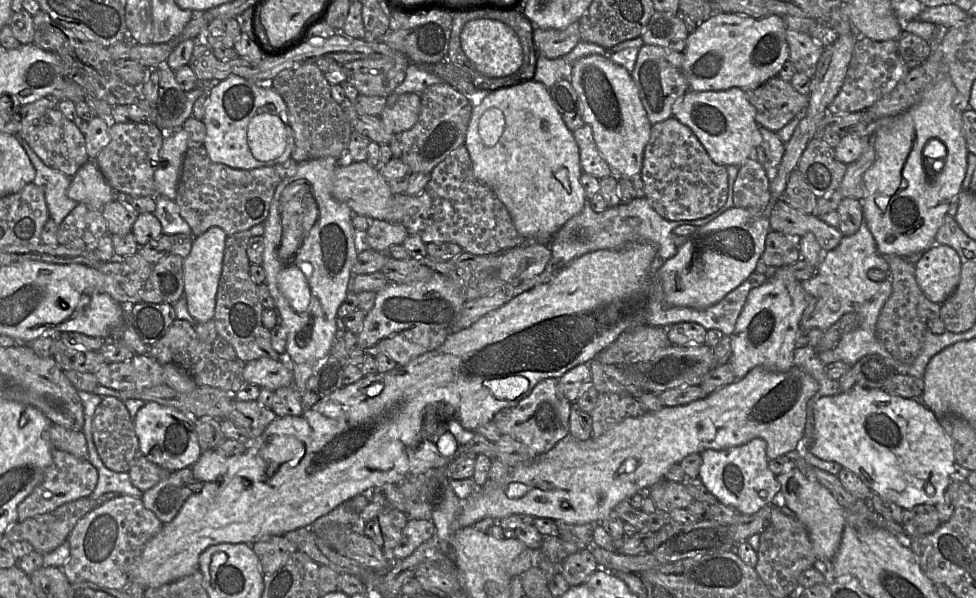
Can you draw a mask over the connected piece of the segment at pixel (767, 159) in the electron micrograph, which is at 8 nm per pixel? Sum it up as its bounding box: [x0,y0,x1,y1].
[755,126,785,181]

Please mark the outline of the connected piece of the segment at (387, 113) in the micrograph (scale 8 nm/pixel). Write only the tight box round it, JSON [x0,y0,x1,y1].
[379,93,420,136]

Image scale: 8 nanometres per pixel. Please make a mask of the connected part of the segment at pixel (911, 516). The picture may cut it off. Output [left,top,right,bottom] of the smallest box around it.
[902,504,941,538]

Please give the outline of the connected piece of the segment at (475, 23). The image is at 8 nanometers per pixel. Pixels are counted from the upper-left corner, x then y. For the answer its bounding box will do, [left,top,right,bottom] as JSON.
[460,18,523,81]

